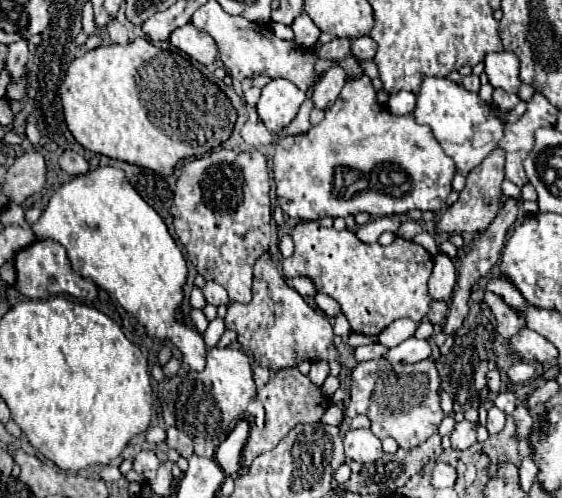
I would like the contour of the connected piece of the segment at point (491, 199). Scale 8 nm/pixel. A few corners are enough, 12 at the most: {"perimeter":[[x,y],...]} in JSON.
{"perimeter":[[501,147],[477,165],[441,233],[485,231],[501,211]]}

